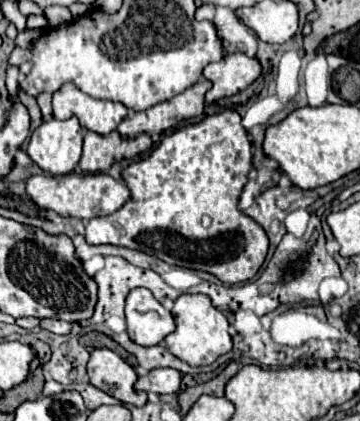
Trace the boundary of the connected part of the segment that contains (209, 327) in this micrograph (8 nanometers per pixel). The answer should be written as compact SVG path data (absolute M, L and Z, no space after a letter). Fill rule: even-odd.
M181 294L175 300L175 306L171 310L173 318L175 318L175 332L171 332L165 342L167 342L167 350L177 356L179 360L187 362L189 366L207 366L211 362L215 362L221 354L229 352L233 348L231 336L229 336L229 322L227 318L211 304L209 296L205 294Z

